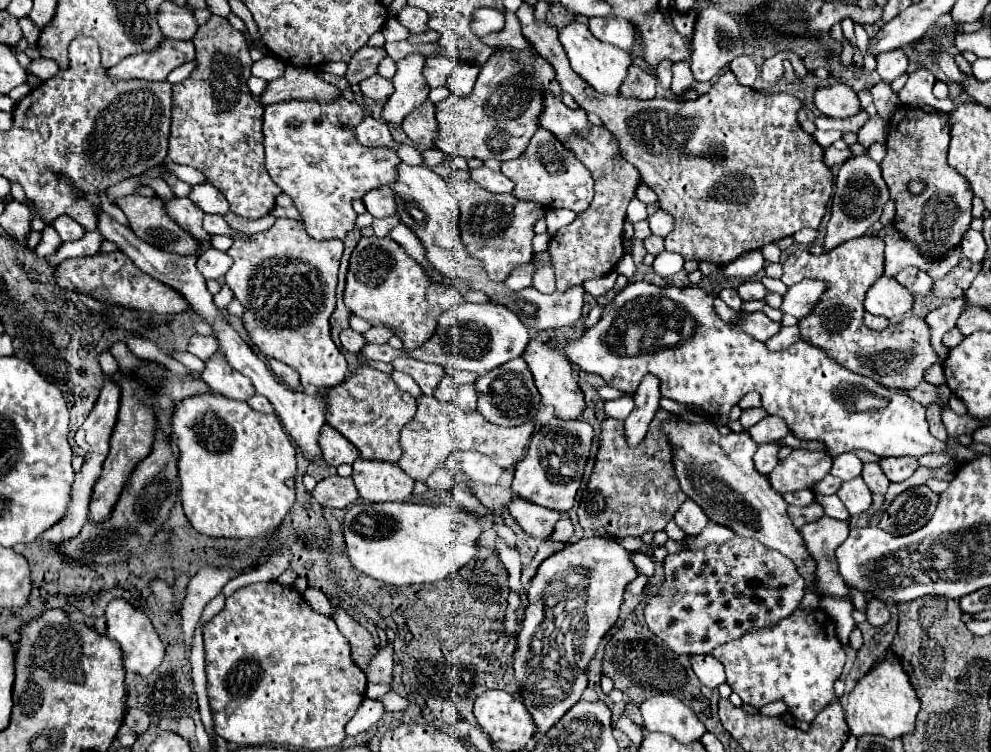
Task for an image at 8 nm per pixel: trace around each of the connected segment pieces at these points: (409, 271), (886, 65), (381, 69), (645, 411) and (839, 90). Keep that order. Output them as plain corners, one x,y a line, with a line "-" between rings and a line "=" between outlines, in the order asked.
372,236
360,238
356,244
350,258
344,304
350,312
368,320
372,326
386,326
394,330
406,350
414,350
418,344
424,344
426,338
430,338
430,332
434,332
440,312
460,302
464,302
464,298
456,288
430,282
422,266
392,238
=
890,50
890,52
882,54
882,56
878,56
876,62
878,62
876,72
886,82
892,82
894,78
902,76
908,70
908,60
906,60
906,56
904,56
902,50
=
384,56
382,62
380,62
380,66
378,66
378,74
384,76
384,78
392,78
394,72
396,72
396,64
394,64
394,60
392,60
390,56
=
646,376
634,394
634,410
624,420
624,436
630,448
636,448
648,432
648,424
652,422
656,410
660,408
660,384
654,376
=
834,84
814,92
814,106
828,118
848,118
858,114
860,100
850,86

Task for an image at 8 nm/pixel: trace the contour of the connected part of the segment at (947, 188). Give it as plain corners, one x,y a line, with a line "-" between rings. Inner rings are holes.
900,106
888,122
886,156
880,162
882,178
888,184
890,198
896,202
894,226
908,240
912,240
920,252
928,258
936,258
940,252
948,252
958,246
964,232
972,222
972,190
968,180
958,174
946,162
950,142
950,122
948,114
924,112
922,108
-
922,178
926,180
926,190
920,196
908,192
908,182

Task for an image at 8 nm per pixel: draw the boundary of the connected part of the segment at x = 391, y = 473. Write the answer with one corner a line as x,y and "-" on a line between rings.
358,458
352,468
356,490
366,502
404,502
412,494
414,480
398,464

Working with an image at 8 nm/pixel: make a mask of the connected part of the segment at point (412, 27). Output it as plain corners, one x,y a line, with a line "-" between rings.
404,6
398,14
396,14
398,22
402,26
406,26
410,32
424,32
428,30
426,22
428,22
428,16
426,12
422,12
420,8
414,8
414,6

